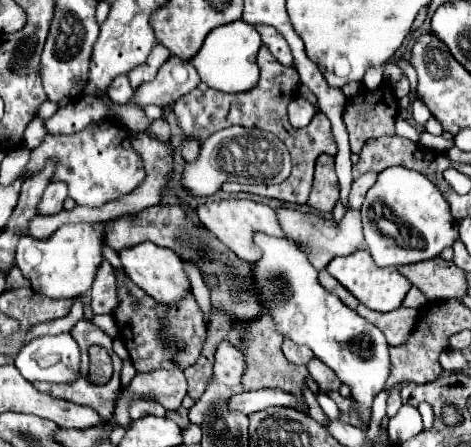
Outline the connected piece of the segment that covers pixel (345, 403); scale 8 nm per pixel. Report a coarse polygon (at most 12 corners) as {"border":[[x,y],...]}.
{"border":[[337,390],[325,394],[339,406],[341,412],[351,412],[351,398],[343,398]]}

